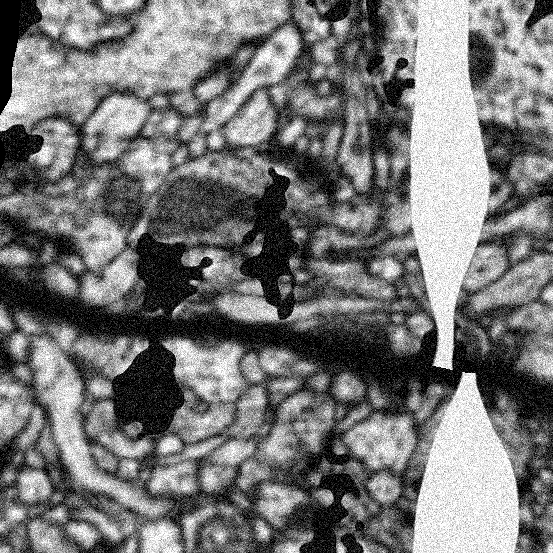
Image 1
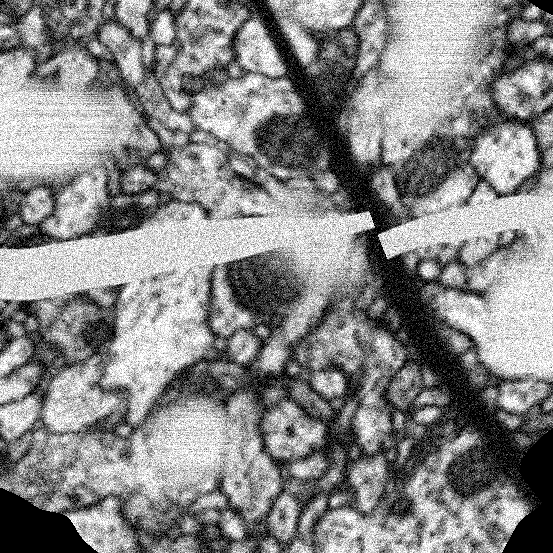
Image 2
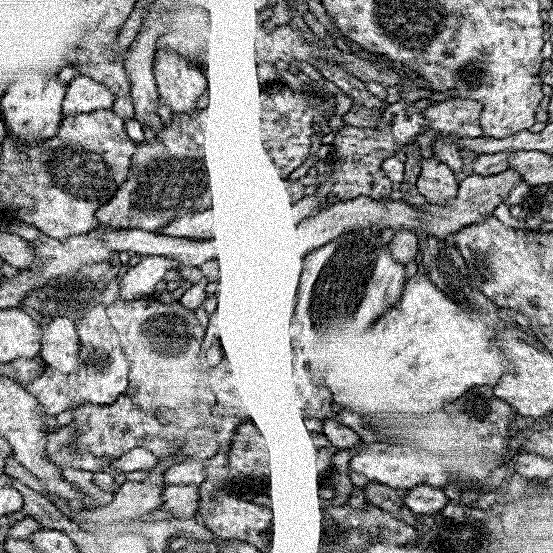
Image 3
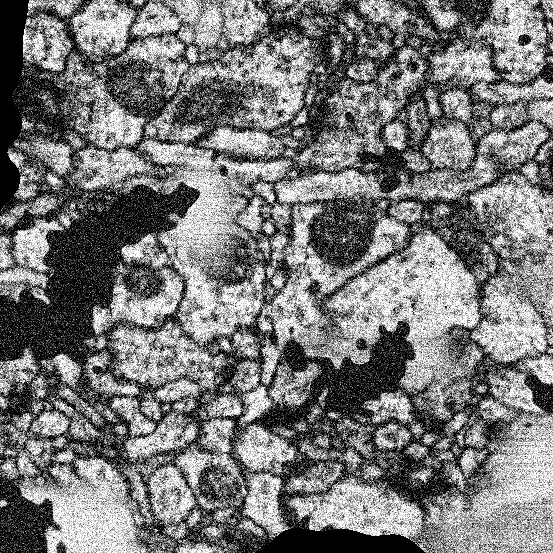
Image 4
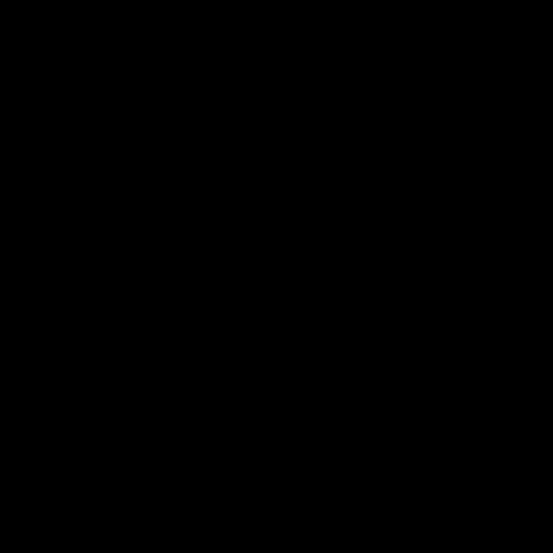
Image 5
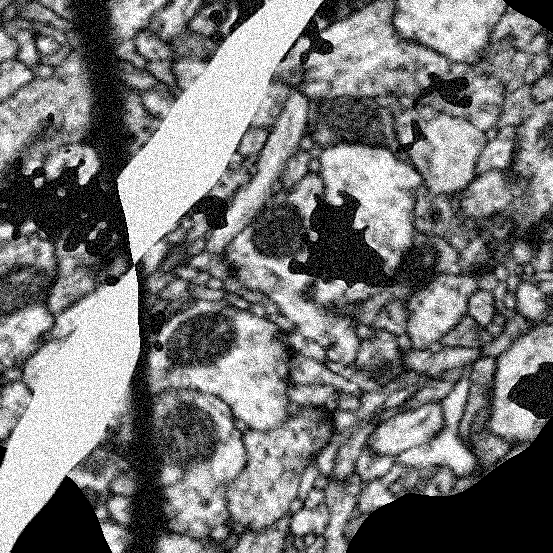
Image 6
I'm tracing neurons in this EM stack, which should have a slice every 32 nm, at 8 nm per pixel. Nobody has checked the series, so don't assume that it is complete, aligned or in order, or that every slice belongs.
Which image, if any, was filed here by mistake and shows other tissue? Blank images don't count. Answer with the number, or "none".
none

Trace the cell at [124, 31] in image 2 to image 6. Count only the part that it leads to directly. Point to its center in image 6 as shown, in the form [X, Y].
[370, 466]

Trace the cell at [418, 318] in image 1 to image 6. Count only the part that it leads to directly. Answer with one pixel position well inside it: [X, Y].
[297, 168]

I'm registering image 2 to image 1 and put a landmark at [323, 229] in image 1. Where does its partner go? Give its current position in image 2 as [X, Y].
[401, 354]

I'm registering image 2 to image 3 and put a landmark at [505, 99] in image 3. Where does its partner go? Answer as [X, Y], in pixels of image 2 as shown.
[360, 538]

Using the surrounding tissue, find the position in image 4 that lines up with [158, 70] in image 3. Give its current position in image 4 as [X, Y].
[228, 4]

